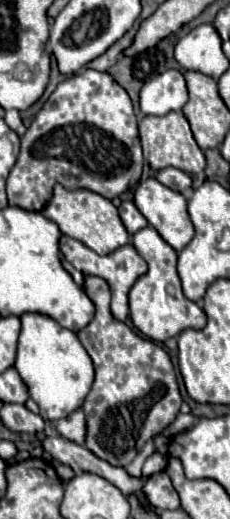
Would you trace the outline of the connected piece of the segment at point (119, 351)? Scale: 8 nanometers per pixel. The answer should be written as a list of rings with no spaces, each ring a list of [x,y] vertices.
[[[84,275],[84,291],[96,305],[96,317],[86,329],[78,331],[84,349],[94,361],[96,379],[84,399],[86,441],[84,447],[110,465],[128,467],[142,451],[146,441],[162,433],[180,413],[182,397],[176,371],[168,353],[156,343],[132,331],[126,323],[114,321],[110,313],[110,285],[94,275]]]

